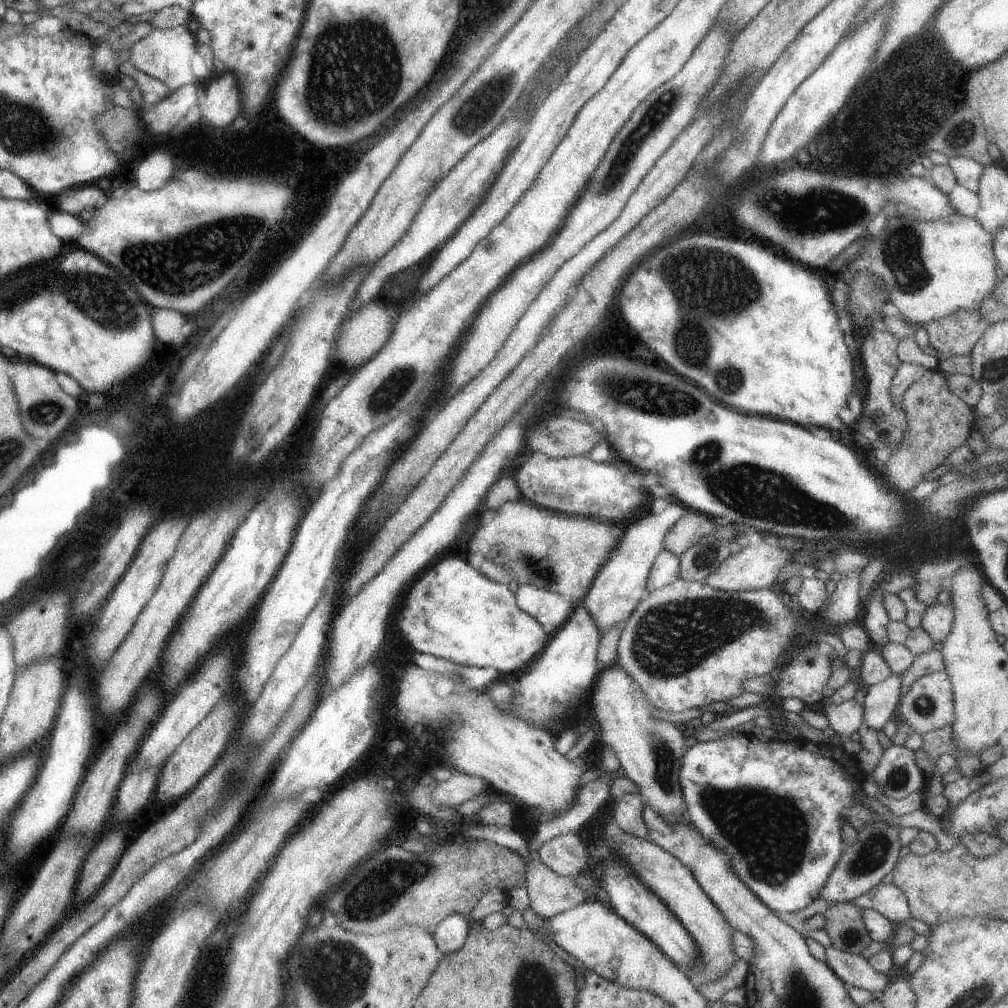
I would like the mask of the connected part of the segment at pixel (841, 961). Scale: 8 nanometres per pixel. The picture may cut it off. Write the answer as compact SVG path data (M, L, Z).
M831 945L824 948L825 964L841 979L845 986L857 987L872 992L881 992L886 986L888 978L875 972L861 955L834 949Z

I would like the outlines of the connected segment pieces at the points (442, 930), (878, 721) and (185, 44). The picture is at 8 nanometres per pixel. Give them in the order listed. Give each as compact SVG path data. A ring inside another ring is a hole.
M459 913L447 915L432 932L432 937L439 952L443 955L452 953L465 942L470 924L467 917Z
M891 673L886 679L863 689L862 721L876 732L895 716L900 699L902 676Z
M181 25L172 29L154 29L128 48L129 57L127 60L133 68L160 80L165 86L170 86L172 90L175 90L187 83L194 82L191 70L189 70L189 59L190 54L193 54L193 47L198 38L199 34L189 26Z

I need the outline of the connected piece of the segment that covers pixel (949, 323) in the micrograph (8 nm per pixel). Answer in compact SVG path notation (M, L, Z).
M959 309L924 324L928 351L938 362L955 355L969 355L977 339L990 325L977 311Z

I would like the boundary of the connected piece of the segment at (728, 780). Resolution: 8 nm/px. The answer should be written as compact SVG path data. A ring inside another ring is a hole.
M742 734L741 737L731 738L725 736L718 740L706 742L697 741L690 748L686 748L680 756L680 767L678 770L678 778L680 782L680 791L684 810L682 818L684 822L691 825L708 843L722 850L730 858L730 863L734 873L738 879L749 888L749 890L757 897L765 906L768 906L774 913L790 913L801 908L805 908L813 902L820 893L821 887L833 870L834 864L837 862L838 856L842 853L843 842L841 841L840 826L841 822L847 822L852 827L857 828L870 822L870 811L865 805L860 805L854 793L860 790L861 783L853 777L855 769L851 764L843 767L841 762L833 760L831 756L827 756L826 749L843 750L842 746L837 746L831 742L823 744L815 744L811 741L801 738L792 738L789 741L774 742L773 739L761 742L756 737L749 734Z

